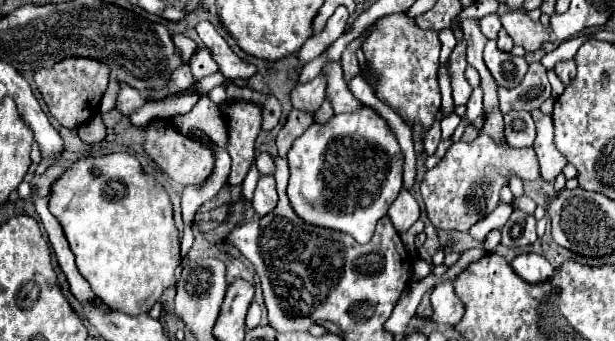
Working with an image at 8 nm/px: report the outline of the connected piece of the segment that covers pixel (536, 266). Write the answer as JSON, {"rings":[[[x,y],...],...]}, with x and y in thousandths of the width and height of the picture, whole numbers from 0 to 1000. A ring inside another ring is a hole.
{"rings":[[[872,742],[839,748],[833,765],[833,783],[859,830],[881,830],[901,801],[901,783],[881,748],[872,748]]]}

